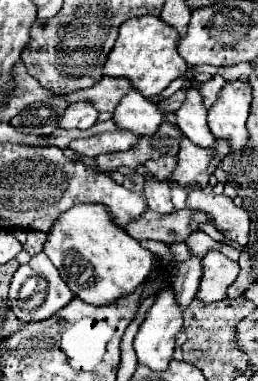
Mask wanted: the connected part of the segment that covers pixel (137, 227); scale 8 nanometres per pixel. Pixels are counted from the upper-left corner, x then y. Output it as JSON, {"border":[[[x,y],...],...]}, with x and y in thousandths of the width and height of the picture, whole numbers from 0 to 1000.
{"border":[[[566,549],[543,570],[504,580],[496,591],[473,591],[473,601],[535,633],[597,627],[597,633],[667,643],[667,638],[721,633],[721,622],[744,606],[760,606],[775,585],[806,585],[791,559],[744,559],[736,549],[682,554],[667,559],[667,570]]]}

